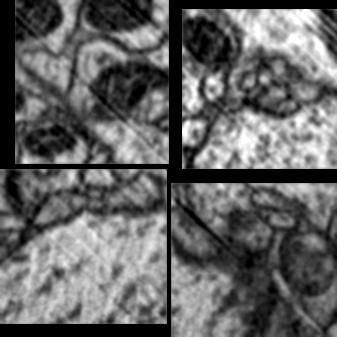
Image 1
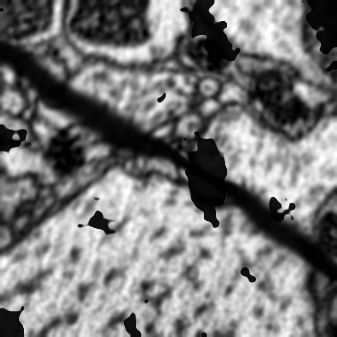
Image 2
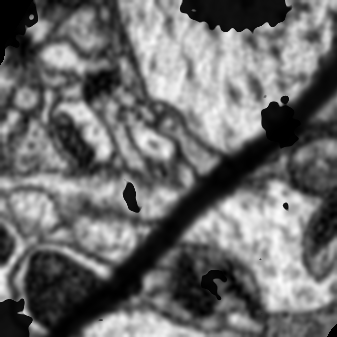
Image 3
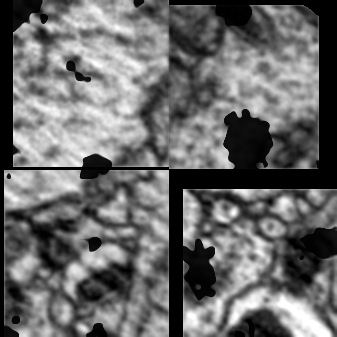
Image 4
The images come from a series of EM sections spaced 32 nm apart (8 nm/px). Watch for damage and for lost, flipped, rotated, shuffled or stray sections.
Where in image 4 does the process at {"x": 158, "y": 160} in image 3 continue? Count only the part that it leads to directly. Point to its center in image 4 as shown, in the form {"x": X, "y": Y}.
{"x": 114, "y": 211}

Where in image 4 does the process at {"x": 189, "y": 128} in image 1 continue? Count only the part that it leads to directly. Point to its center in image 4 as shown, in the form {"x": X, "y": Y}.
{"x": 221, "y": 211}

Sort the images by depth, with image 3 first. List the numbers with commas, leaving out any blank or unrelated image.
3, 2, 4, 1

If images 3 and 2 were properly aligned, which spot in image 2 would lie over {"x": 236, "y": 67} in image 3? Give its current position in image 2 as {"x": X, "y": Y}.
{"x": 153, "y": 253}

